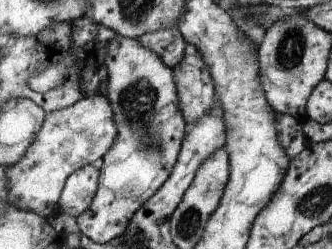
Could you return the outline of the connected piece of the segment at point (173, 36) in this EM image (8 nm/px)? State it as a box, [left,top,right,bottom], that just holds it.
[139,29,188,68]

